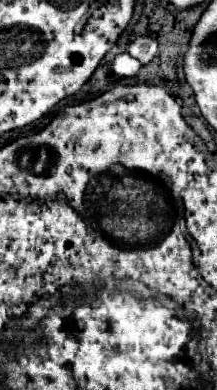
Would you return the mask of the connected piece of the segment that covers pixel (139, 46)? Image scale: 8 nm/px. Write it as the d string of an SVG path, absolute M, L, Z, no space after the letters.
M136 37L136 39L130 43L128 53L130 53L134 59L138 59L142 65L148 65L148 63L154 59L156 49L158 49L156 39L152 39L152 37Z

